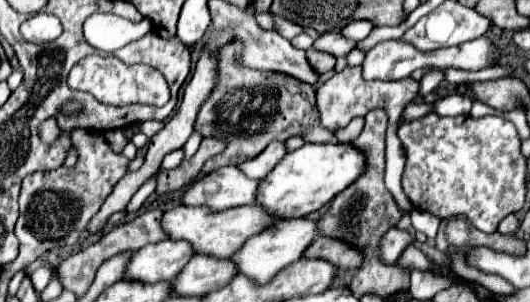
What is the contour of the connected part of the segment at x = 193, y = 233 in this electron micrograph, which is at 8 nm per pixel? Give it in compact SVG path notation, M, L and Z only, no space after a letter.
M256 204L252 206L240 206L240 208L230 208L228 212L204 212L204 208L188 208L188 206L176 206L168 212L164 212L160 226L168 234L170 240L186 240L192 244L194 254L208 254L214 258L228 258L252 232L260 232L260 228L268 228L268 224L274 224L274 220L268 220Z

